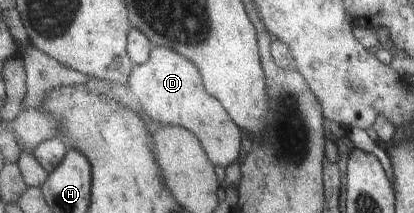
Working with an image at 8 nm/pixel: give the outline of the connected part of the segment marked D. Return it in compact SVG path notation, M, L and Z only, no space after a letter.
M153 44L150 61L135 65L131 77L134 95L154 121L162 125L186 127L188 131L192 131L200 139L200 143L204 143L208 155L212 155L215 167L220 165L225 168L232 163L241 162L240 155L244 151L242 141L245 142L246 135L232 121L224 105L204 89L200 69L190 59L186 59L176 49Z

